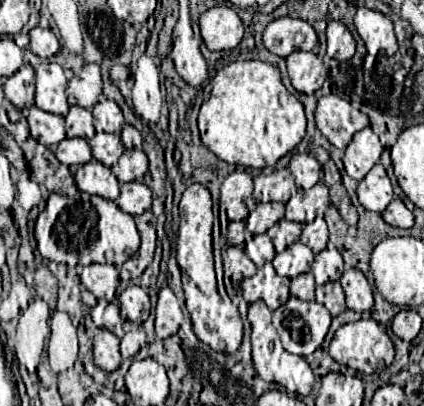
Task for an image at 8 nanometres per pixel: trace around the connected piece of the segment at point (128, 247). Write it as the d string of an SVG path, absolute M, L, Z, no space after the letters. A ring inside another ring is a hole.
M78 192L74 196L50 194L46 208L40 212L34 228L38 252L52 260L66 264L70 256L76 256L76 264L124 264L140 246L140 234L134 218L124 214L112 200L102 196L90 196Z

